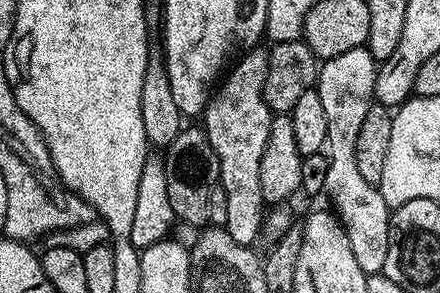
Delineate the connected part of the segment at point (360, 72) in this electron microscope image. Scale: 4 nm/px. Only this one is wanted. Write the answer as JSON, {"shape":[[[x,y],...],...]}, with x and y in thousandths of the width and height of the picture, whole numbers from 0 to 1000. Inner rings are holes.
{"shape":[[[827,157],[789,171],[782,184],[761,188],[757,198],[736,208],[727,222],[723,280],[716,311],[736,365],[739,416],[745,420],[743,464],[743,536],[748,546],[745,601],[739,608],[739,662],[757,689],[759,720],[786,785],[793,833],[802,840],[802,867],[809,870],[811,908],[820,911],[834,939],[864,939],[875,908],[877,870],[882,867],[882,785],[886,778],[886,727],[873,676],[866,669],[855,631],[843,628],[814,590],[809,498],[814,447],[830,416],[839,382],[839,362],[852,345],[852,280],[859,215],[845,198],[845,184]]]}

